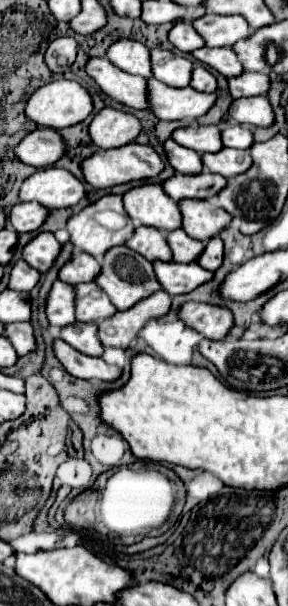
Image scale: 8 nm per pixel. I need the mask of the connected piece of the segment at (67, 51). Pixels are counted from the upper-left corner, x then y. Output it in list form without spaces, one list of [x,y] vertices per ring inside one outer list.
[[[58,37],[46,49],[46,63],[54,73],[68,71],[76,59],[76,39],[74,37]]]

